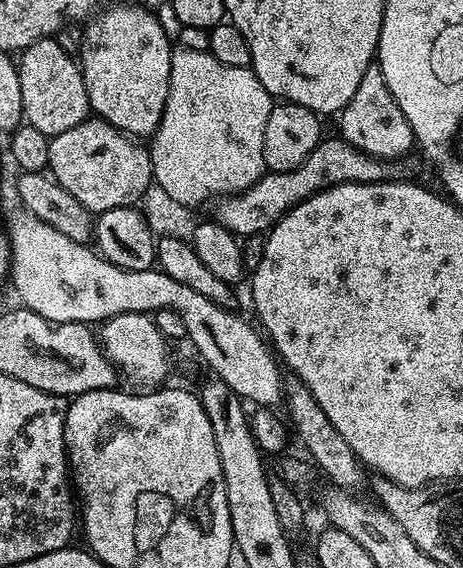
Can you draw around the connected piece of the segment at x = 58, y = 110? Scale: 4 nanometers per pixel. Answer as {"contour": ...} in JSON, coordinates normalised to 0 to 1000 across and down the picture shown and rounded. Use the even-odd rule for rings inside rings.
{"contour":[[[95,67],[76,72],[43,93],[37,116],[41,158],[50,158],[52,217],[93,229],[108,243],[171,222],[194,202],[188,151],[179,144],[175,114],[145,88],[136,88],[130,69]]]}

